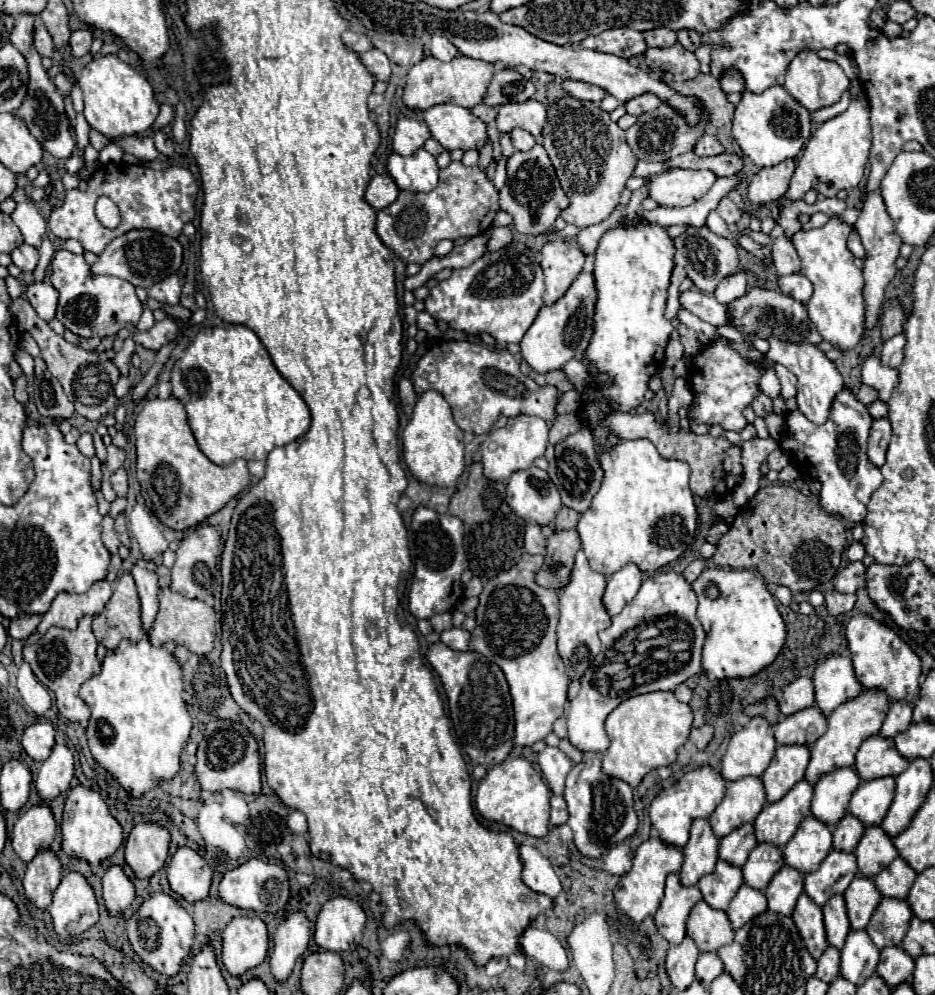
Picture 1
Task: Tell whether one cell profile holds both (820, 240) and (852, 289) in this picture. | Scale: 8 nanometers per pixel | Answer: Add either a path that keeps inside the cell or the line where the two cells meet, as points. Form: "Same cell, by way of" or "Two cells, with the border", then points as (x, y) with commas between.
Same cell, by way of (836, 254)

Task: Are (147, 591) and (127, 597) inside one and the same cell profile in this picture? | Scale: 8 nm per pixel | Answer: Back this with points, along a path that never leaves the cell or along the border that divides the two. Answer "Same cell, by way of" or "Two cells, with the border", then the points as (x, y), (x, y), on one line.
Two cells, with the border (131, 572), (132, 576), (134, 577), (137, 586), (137, 591), (140, 597), (142, 624), (144, 630), (147, 631)

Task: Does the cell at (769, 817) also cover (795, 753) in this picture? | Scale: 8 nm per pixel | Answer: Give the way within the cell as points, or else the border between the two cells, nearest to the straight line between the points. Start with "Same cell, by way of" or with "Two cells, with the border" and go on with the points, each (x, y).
Two cells, with the border (768, 803), (777, 802), (795, 783), (805, 779)

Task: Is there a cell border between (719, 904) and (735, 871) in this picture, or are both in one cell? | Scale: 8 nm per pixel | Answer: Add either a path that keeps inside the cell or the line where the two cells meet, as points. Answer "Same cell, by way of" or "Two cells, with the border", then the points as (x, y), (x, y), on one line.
Same cell, by way of (728, 888)

